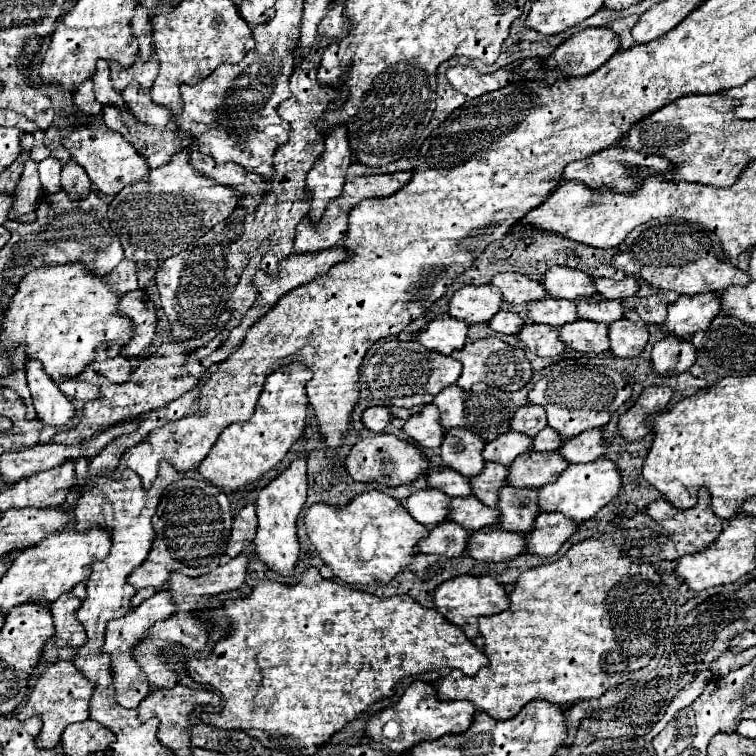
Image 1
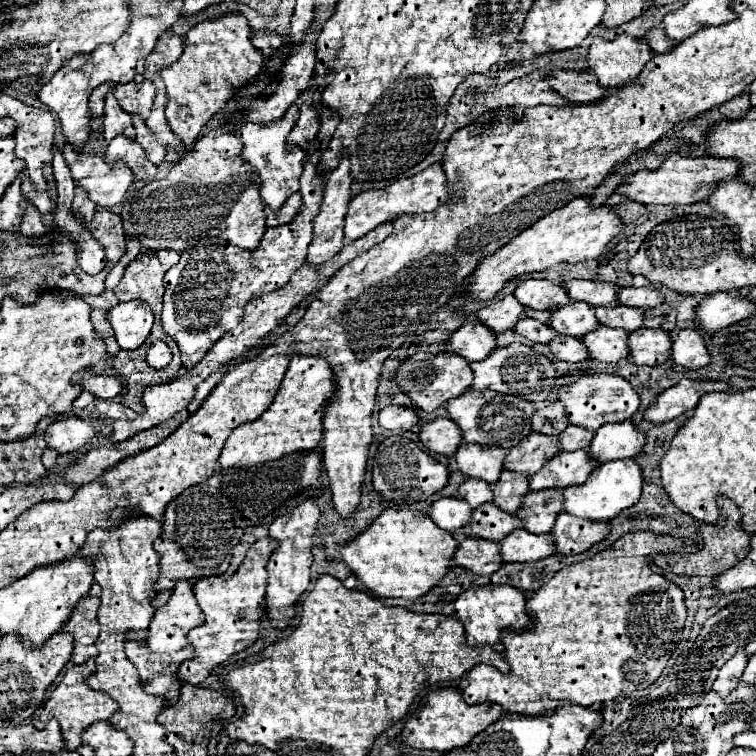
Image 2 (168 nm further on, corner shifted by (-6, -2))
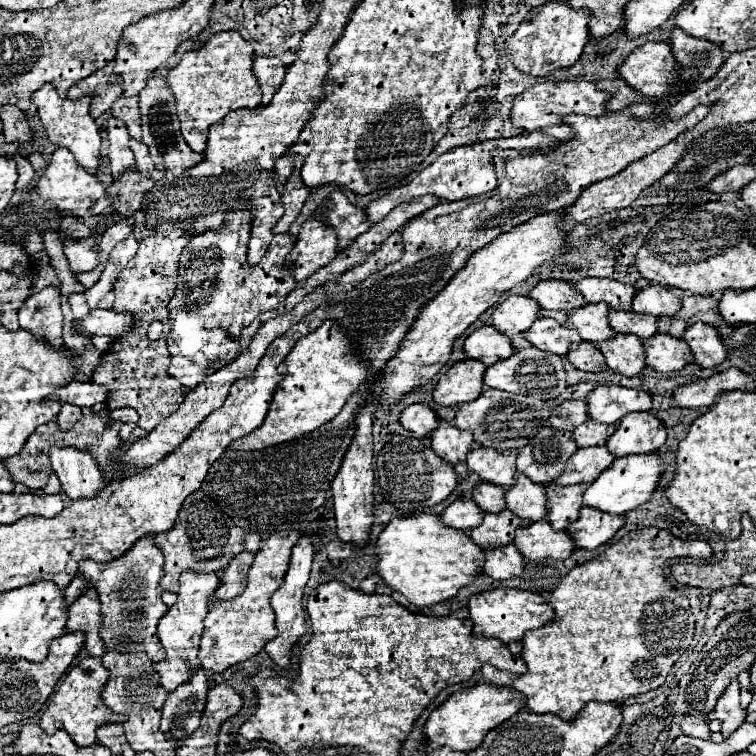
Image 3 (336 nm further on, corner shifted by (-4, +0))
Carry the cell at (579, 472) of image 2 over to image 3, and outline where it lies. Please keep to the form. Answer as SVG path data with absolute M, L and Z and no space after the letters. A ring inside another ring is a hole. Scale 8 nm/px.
M605 445L579 449L565 465L565 471L555 483L559 485L579 485L579 483L593 483L601 471L605 471L615 461L615 455L607 451Z

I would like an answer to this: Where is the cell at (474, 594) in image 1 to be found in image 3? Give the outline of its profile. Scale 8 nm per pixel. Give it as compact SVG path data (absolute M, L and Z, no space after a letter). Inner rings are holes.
M495 589L485 591L481 595L473 595L469 601L469 613L473 621L473 635L475 637L495 637L503 643L521 641L525 631L539 629L553 621L553 607L533 591L521 589Z

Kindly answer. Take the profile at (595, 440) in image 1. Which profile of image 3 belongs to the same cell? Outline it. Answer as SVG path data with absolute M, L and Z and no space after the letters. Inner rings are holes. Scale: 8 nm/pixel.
M631 413L623 417L617 431L607 439L607 447L615 457L635 453L655 453L667 441L667 429L651 413Z

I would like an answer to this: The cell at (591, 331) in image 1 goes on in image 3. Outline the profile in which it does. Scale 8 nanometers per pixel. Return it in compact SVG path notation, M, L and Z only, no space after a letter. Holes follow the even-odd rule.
M617 333L615 339L603 341L599 349L605 355L607 367L615 373L621 373L625 377L637 377L647 367L645 363L645 351L643 343L637 335L621 335Z

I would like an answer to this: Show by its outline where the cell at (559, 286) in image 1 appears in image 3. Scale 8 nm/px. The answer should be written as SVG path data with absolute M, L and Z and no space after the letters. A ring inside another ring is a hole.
M583 279L575 289L587 299L587 303L605 301L615 311L631 311L631 299L635 297L635 287L619 283L615 279Z

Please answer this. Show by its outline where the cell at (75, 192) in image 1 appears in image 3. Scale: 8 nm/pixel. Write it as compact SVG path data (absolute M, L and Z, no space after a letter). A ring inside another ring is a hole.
M63 217L59 231L63 233L63 237L71 237L71 239L83 239L91 235L91 229L75 217Z

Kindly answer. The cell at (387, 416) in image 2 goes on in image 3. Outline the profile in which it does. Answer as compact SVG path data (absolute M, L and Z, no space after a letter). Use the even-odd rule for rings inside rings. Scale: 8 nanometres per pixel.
M411 405L401 413L401 425L419 437L425 437L427 433L435 431L435 427L439 425L439 419L431 407Z

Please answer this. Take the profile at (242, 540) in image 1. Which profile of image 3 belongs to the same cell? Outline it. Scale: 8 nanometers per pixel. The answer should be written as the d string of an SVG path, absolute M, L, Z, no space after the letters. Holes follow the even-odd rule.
M239 553L231 563L229 567L223 571L223 585L215 591L215 599L217 601L227 601L227 599L235 599L239 597L245 587L247 587L247 573L249 573L249 567L253 565L253 553Z

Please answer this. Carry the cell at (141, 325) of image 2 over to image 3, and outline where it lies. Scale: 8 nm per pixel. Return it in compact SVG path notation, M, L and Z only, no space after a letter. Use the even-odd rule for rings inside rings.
M91 309L85 317L81 317L79 321L73 321L73 331L83 333L87 337L95 337L95 335L119 337L127 333L131 327L133 327L131 315L121 315L105 309Z

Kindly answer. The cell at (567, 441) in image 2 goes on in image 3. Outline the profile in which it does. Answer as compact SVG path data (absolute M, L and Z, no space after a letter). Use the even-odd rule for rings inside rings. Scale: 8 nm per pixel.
M589 419L573 431L573 439L579 443L579 447L593 447L593 445L603 445L605 439L613 435L613 431L615 425L603 425Z

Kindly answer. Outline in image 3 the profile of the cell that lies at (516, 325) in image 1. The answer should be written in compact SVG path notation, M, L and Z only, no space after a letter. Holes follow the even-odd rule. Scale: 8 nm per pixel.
M545 317L537 319L533 327L525 333L525 337L533 347L541 351L551 351L561 357L567 357L567 351L571 347L579 347L581 343L579 333L575 329L569 329L565 325L559 325L559 321Z

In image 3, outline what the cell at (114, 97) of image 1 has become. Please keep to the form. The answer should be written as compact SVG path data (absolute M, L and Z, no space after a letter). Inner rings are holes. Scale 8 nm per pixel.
M111 117L107 123L107 135L109 135L111 173L113 173L113 179L119 179L125 171L135 167L133 153L129 151L129 131L123 125L123 121Z

